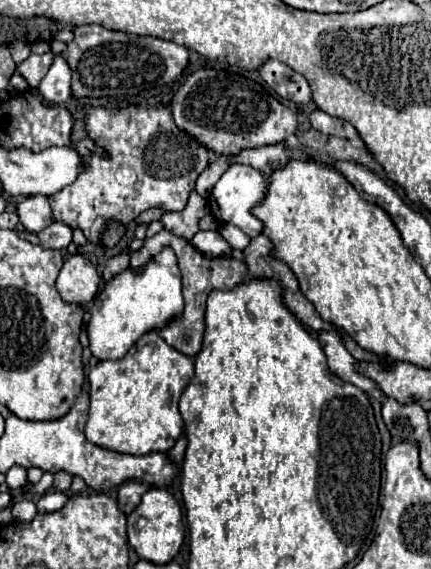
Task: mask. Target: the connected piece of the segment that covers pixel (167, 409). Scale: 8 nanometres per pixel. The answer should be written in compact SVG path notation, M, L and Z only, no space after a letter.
M157 331L145 333L131 351L117 361L99 361L89 371L89 419L85 435L93 445L105 447L117 453L129 455L149 455L165 453L183 433L183 419L179 415L177 403L183 389L193 377L193 357L187 357L167 345Z

